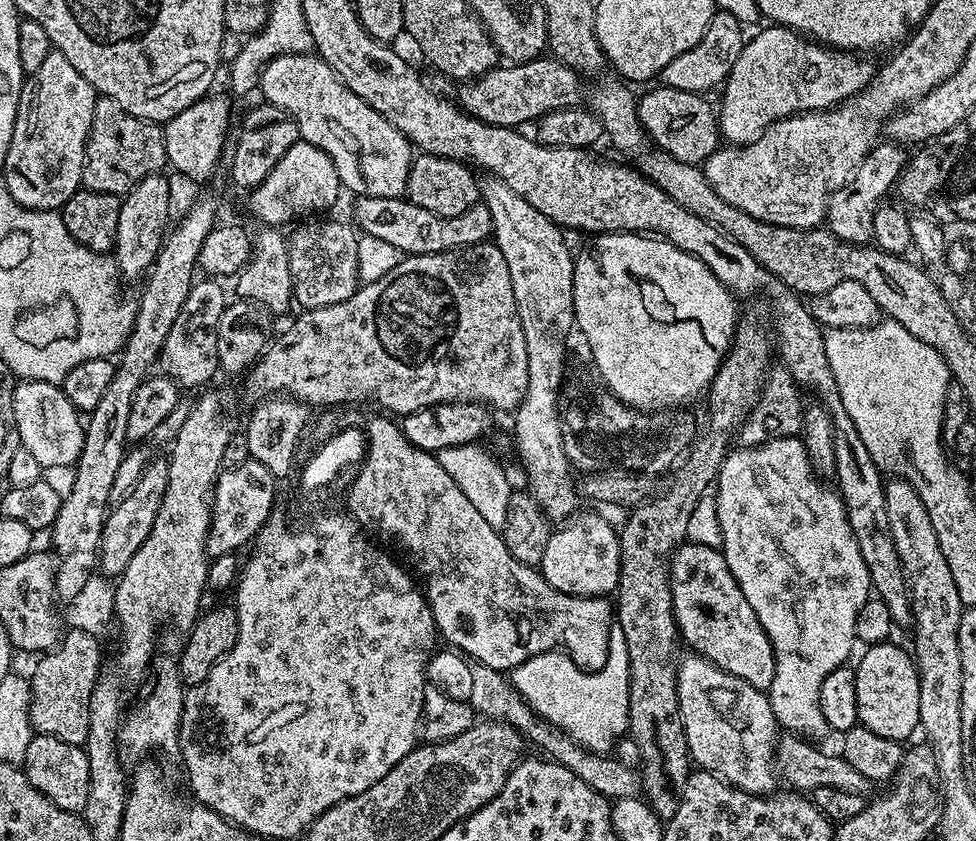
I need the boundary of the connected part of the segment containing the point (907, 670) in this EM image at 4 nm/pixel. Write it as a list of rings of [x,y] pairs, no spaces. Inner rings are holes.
[[[883,642],[865,647],[864,657],[855,661],[858,721],[874,730],[874,734],[882,734],[882,738],[904,742],[912,731],[920,728],[920,673],[916,671],[913,653],[892,643]]]

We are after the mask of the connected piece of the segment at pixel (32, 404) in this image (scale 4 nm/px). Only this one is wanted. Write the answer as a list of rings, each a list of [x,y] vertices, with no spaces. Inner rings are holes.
[[[20,380],[12,389],[14,422],[20,435],[20,447],[30,450],[41,469],[68,468],[82,454],[85,425],[81,413],[66,398],[63,387],[50,382]]]

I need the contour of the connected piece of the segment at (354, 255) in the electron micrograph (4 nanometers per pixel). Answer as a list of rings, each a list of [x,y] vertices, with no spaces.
[[[336,220],[318,221],[299,223],[287,237],[293,301],[305,311],[338,305],[360,286],[359,235],[355,227]]]

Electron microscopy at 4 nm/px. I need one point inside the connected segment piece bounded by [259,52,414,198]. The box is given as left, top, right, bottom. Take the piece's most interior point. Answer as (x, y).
(373, 158)

